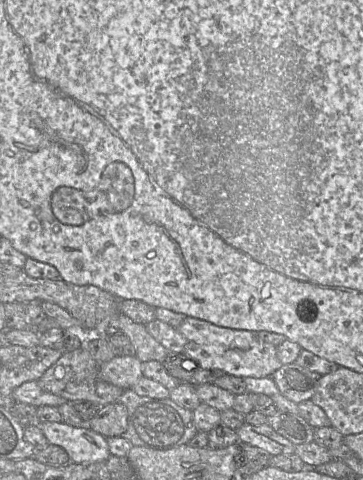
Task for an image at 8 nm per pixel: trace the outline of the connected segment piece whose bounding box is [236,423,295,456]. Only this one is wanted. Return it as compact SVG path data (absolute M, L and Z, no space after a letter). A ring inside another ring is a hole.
M244 423L236 432L239 443L258 447L271 456L295 453L295 445L276 433L268 424L254 426Z

